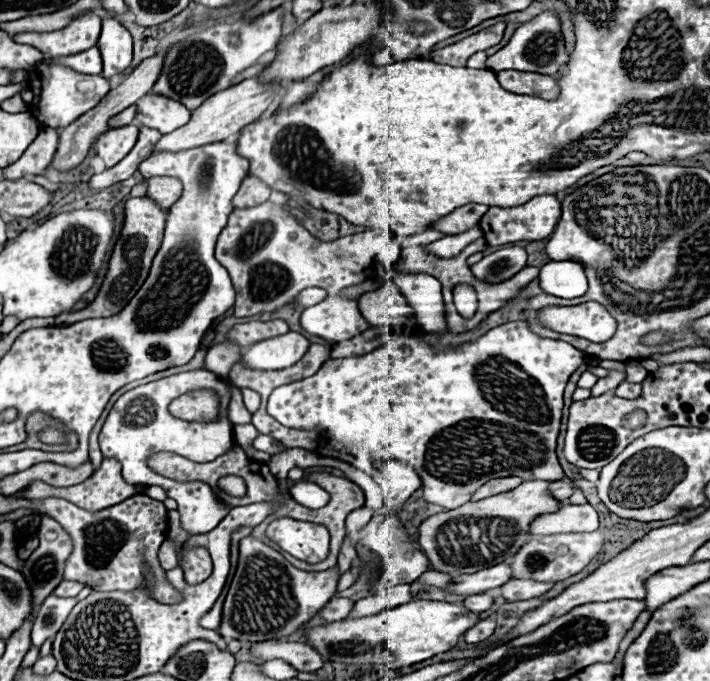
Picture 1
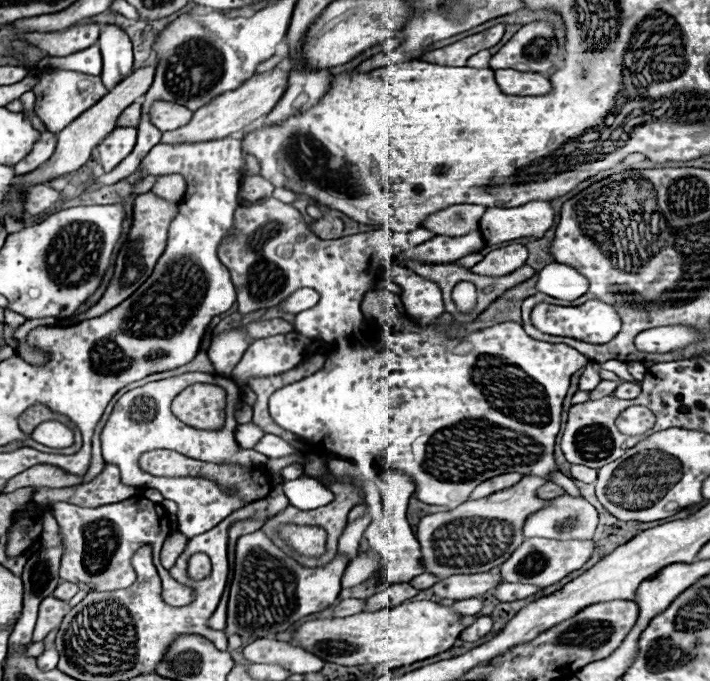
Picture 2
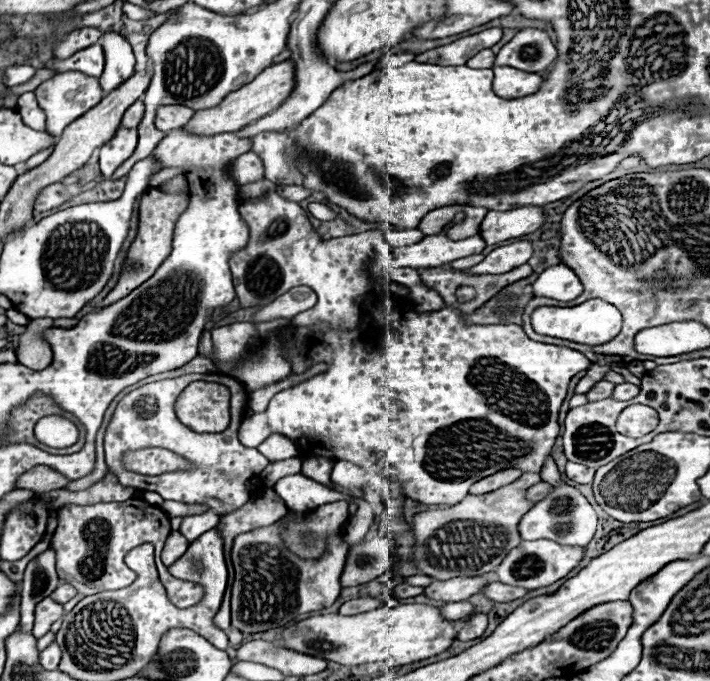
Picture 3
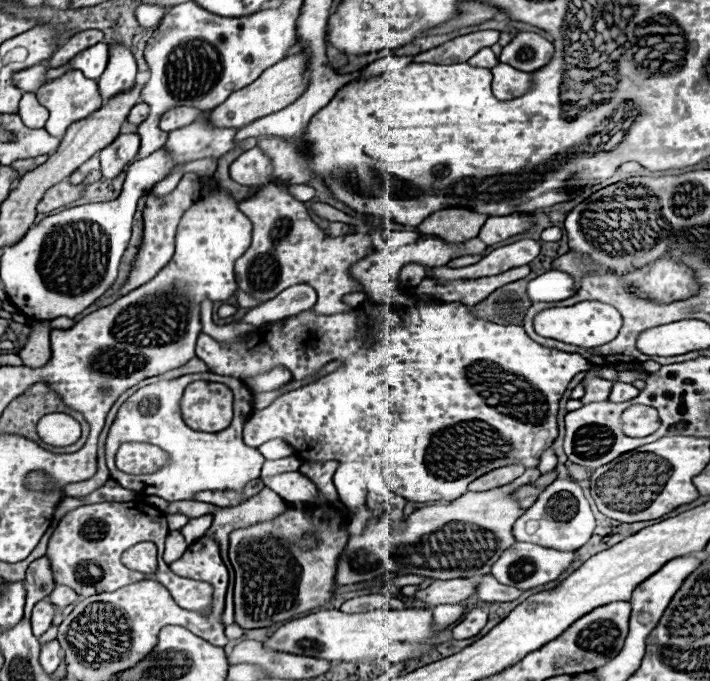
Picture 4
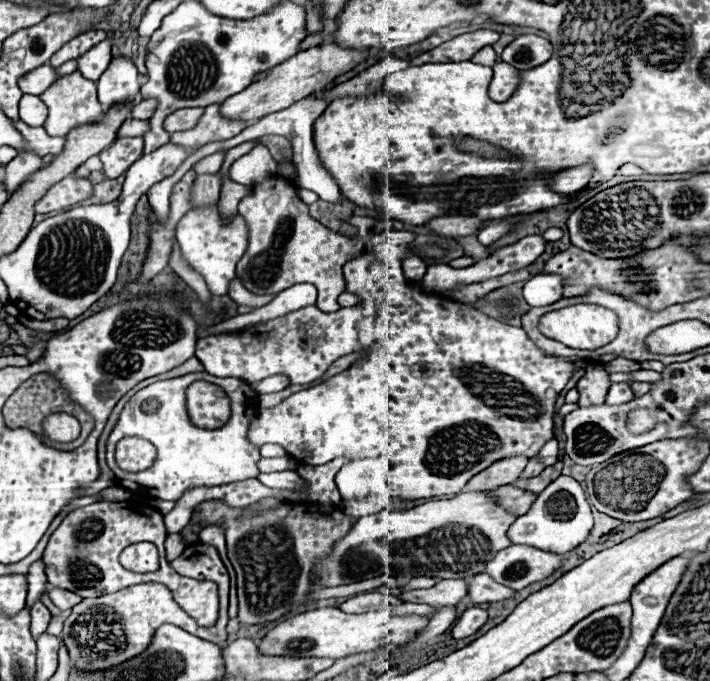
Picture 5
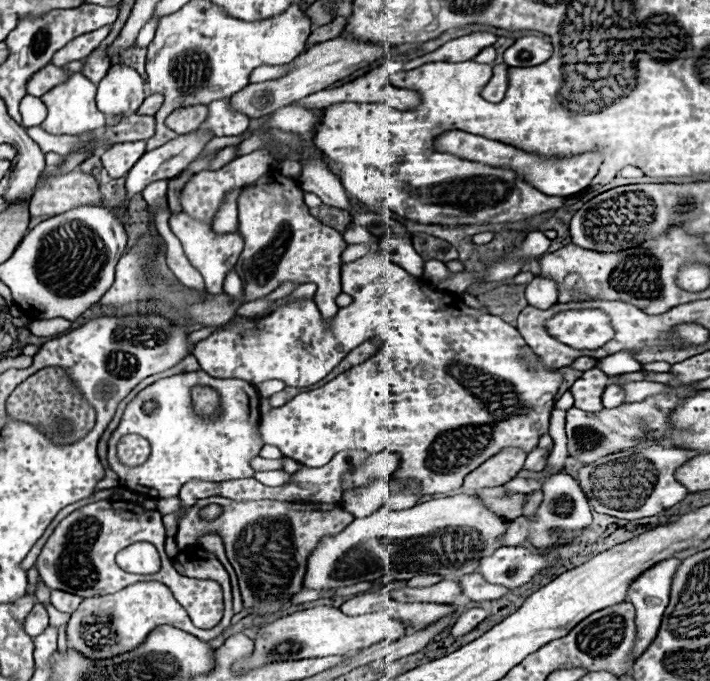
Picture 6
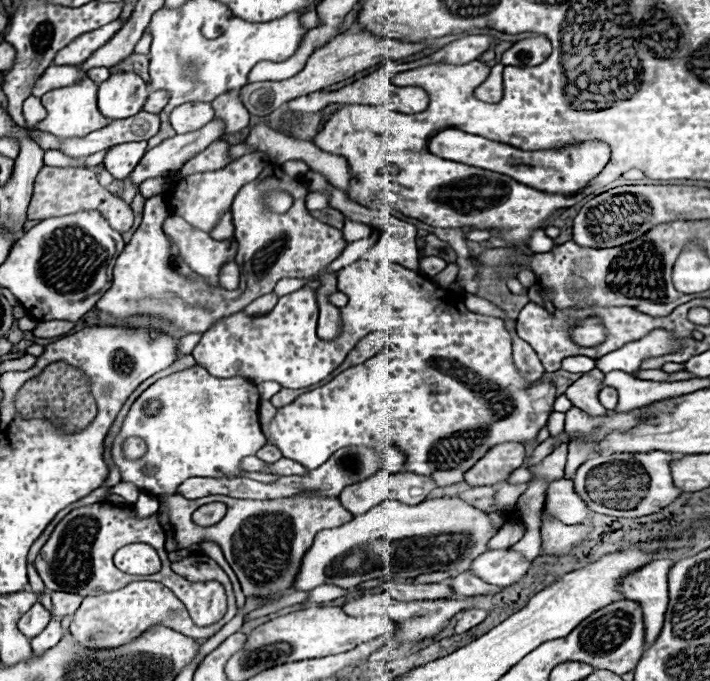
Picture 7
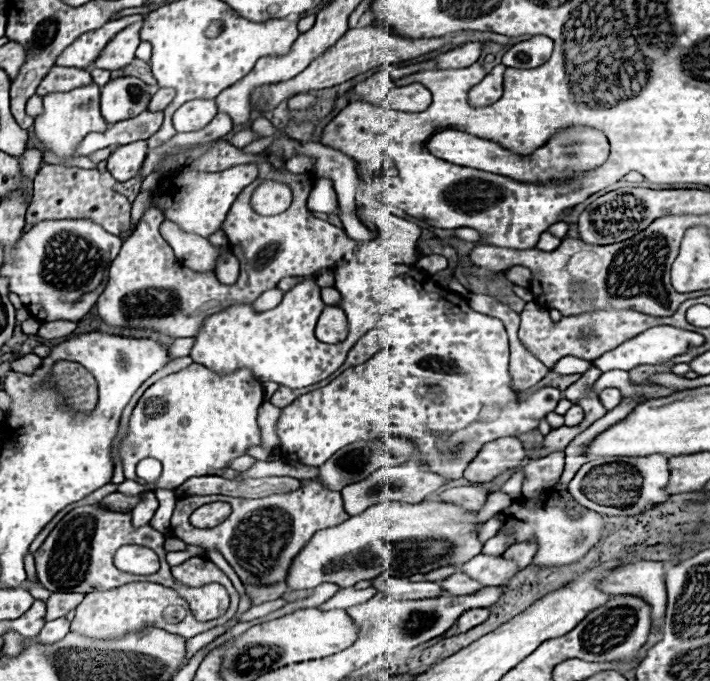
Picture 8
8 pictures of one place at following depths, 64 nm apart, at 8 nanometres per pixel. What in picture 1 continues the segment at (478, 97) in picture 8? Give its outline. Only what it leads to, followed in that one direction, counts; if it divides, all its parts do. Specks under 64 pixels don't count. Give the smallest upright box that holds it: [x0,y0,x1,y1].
[496,70,558,100]

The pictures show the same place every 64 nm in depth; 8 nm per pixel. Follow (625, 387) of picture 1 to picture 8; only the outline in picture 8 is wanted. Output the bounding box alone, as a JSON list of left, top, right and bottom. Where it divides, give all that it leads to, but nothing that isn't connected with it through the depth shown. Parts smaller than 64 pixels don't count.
[598,388,622,410]

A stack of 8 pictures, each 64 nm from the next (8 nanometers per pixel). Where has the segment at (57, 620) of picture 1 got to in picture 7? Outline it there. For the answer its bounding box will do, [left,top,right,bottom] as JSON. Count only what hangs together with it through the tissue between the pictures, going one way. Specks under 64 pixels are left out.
[18,602,50,638]

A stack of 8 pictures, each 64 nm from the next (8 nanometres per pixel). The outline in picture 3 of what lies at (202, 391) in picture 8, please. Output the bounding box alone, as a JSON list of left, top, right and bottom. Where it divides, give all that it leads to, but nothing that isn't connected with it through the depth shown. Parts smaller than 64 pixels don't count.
[104,372,268,542]

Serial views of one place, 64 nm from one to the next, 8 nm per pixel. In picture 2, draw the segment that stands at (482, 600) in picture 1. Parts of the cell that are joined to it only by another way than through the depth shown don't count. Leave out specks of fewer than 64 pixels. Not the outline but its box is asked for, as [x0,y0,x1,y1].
[450,598,482,616]

